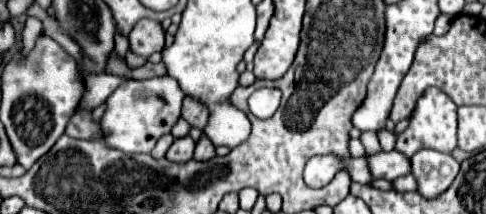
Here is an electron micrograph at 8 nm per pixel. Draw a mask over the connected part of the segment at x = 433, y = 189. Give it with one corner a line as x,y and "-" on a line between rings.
417,152
411,158
413,176
419,184
417,192
425,198
435,198
445,192
459,172
459,162
443,152

